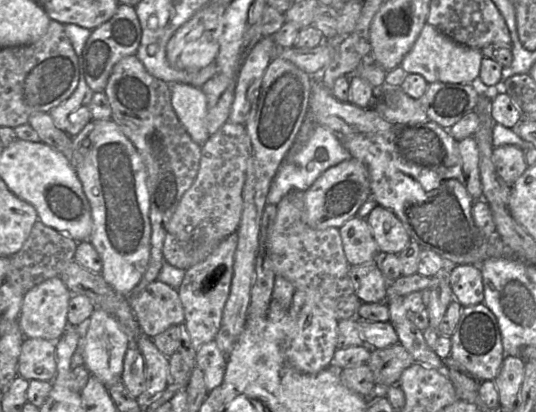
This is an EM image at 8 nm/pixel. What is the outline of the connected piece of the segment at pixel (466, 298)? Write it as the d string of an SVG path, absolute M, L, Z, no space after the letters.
M456 265L450 272L454 299L463 307L484 301L484 285L479 265Z

